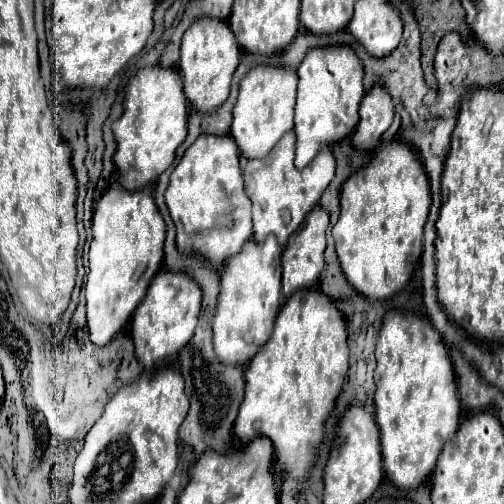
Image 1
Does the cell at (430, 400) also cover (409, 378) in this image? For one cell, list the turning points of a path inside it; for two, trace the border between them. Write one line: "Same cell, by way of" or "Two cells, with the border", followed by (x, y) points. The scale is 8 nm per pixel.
Same cell, by way of (422, 403), (426, 386)

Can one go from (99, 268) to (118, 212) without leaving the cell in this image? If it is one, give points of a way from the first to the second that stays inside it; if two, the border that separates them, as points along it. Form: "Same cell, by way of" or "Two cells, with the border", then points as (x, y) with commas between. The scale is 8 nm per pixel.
Same cell, by way of (114, 242)

